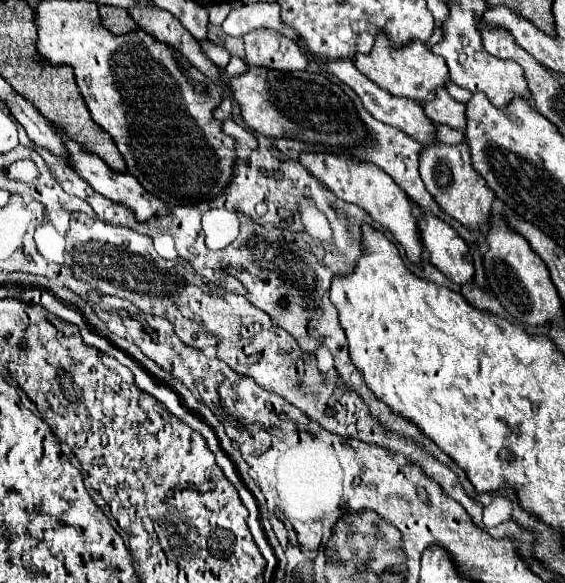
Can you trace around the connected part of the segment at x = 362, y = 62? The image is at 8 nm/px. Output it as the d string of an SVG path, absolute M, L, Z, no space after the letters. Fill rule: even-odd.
M384 36L380 38L380 44L372 48L372 56L356 56L354 60L356 68L368 76L374 84L378 84L382 90L390 92L392 96L410 98L416 102L428 102L434 100L438 88L446 88L450 82L450 72L442 56L434 56L422 42L412 42L408 48L400 48L400 52L392 52L388 44L384 44Z

